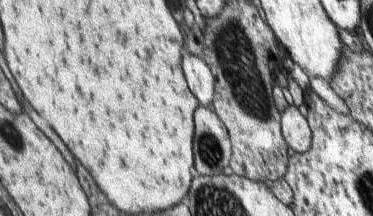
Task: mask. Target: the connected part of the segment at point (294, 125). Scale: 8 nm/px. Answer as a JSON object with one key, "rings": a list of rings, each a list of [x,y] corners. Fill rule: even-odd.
{"rings":[[[291,105],[282,114],[281,128],[286,143],[295,153],[305,154],[312,146],[313,134],[307,116]]]}

